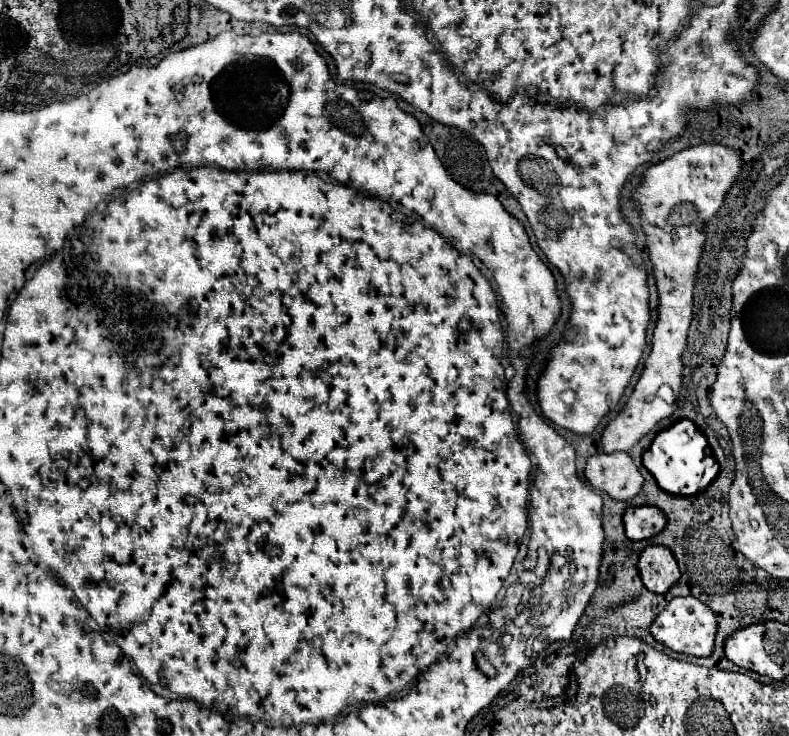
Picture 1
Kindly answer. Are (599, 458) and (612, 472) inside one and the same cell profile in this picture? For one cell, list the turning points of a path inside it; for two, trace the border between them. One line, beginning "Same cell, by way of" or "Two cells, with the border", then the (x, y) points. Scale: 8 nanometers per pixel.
Same cell, by way of (609, 463)

